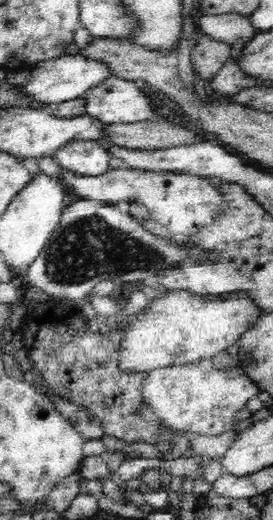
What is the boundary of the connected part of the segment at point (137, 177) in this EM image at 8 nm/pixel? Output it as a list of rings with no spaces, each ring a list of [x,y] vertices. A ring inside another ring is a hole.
[[[53,156],[36,158],[39,171],[57,177],[68,192],[79,198],[101,201],[115,205],[121,200],[143,204],[153,220],[165,226],[175,237],[192,234],[201,225],[209,222],[222,205],[222,198],[208,177],[183,176],[179,173],[149,171],[145,169],[124,169],[122,166],[109,169],[99,176],[81,176],[65,170]]]

